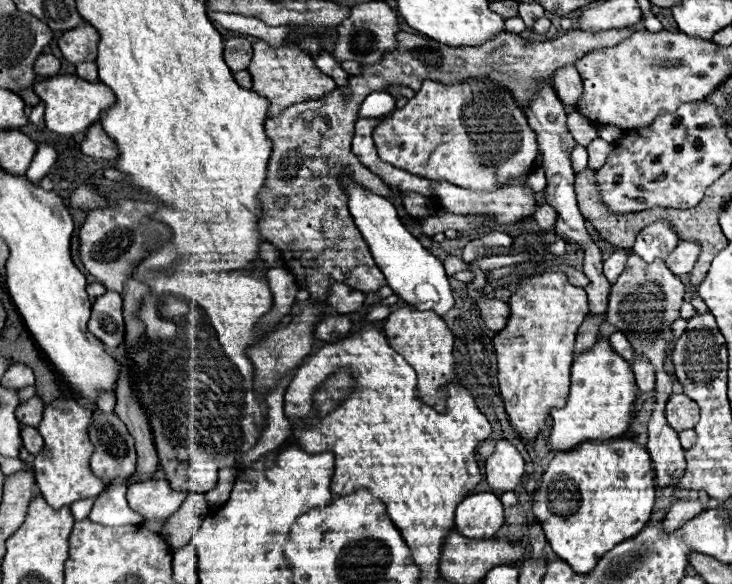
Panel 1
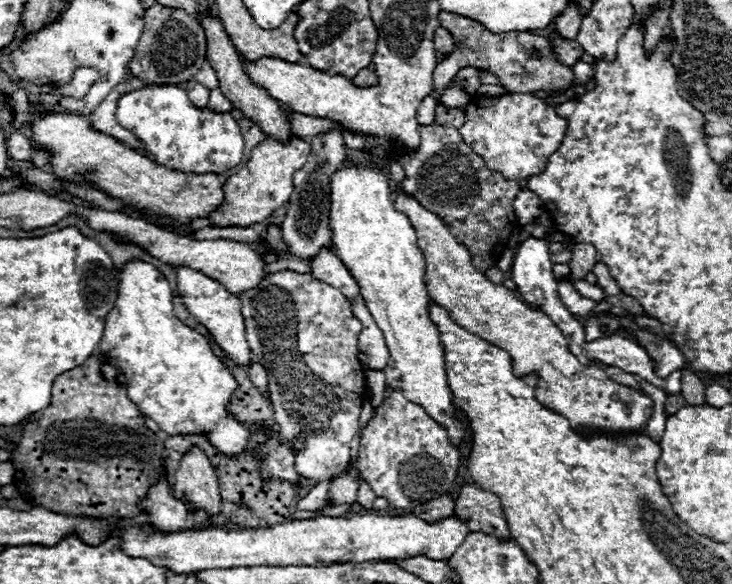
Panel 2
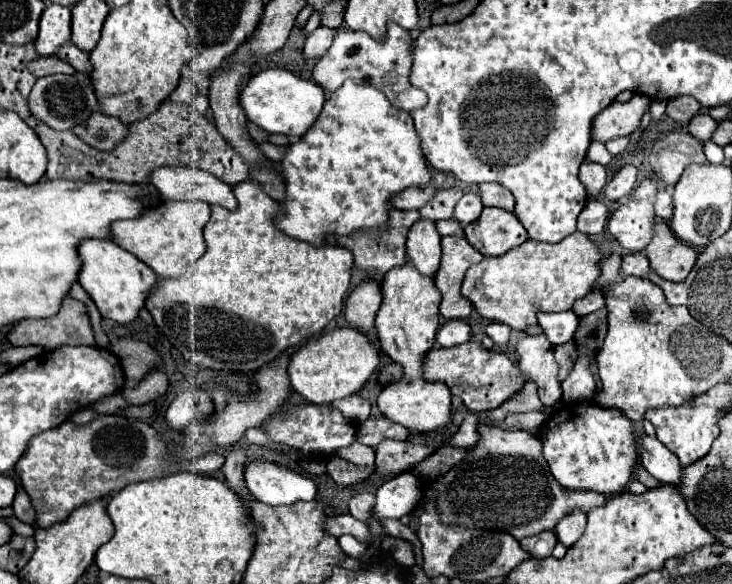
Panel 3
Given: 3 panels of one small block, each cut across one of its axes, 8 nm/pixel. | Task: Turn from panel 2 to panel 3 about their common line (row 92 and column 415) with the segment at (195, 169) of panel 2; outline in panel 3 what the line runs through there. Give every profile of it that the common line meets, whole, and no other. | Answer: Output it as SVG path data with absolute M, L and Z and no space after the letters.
M346 80L328 96L314 126L286 148L280 170L286 182L286 196L280 202L280 214L274 216L274 224L284 234L312 246L326 244L326 238L334 234L352 236L358 230L386 228L392 198L410 186L424 186L430 182L430 170L422 154L422 142L414 130L412 116L394 108L380 90L360 86L352 80Z

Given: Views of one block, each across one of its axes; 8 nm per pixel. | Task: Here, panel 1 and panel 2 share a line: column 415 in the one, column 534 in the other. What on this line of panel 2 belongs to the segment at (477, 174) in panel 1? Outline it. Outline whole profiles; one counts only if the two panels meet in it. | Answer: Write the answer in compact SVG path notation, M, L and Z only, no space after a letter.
M474 94L464 114L466 120L458 128L462 138L486 160L490 170L498 170L510 180L526 180L544 172L550 154L560 148L566 134L566 120L556 114L556 106L544 104L534 94L506 94L500 98Z

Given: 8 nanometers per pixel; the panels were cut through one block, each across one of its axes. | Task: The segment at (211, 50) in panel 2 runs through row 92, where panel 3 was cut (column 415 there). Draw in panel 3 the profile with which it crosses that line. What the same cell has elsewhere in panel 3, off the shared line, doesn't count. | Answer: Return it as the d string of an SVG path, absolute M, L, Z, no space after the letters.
M418 220L408 234L408 262L432 278L440 268L440 234L432 220Z

